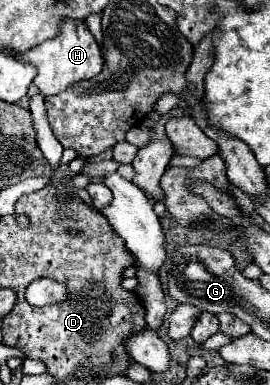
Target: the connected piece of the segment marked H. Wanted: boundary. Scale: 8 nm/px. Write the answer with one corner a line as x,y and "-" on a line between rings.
78,20
64,22
60,26
60,34
56,38
46,40
40,46
32,48
30,52
16,54
16,56
20,60
32,64
38,70
38,74
34,78
34,84
38,86
38,90
44,98
60,94
62,90
66,90
66,88
82,82
82,80
94,78
96,74
102,72
102,66
104,66
104,58
102,58
102,52
98,48
94,36
90,34
88,26
84,22
78,22

